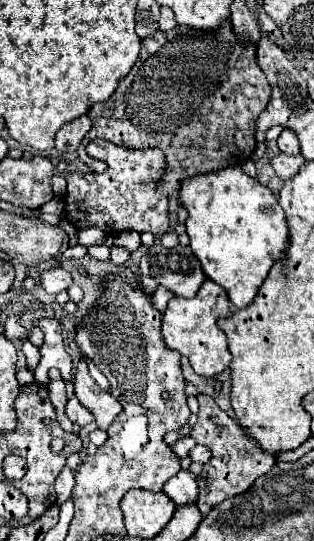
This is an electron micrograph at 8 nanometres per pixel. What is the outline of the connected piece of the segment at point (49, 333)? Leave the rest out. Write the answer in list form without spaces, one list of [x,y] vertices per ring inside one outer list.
[[[46,317],[46,319],[40,319],[38,323],[38,329],[42,329],[44,333],[44,345],[40,349],[42,357],[40,357],[40,363],[34,371],[34,379],[42,385],[48,385],[50,377],[48,377],[48,371],[52,367],[56,367],[62,375],[62,379],[72,385],[74,381],[74,373],[72,373],[72,357],[68,355],[66,347],[64,347],[64,337],[62,337],[62,325],[60,321],[52,319],[52,317]]]

